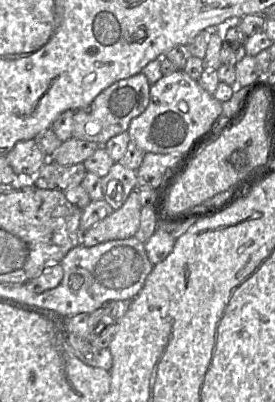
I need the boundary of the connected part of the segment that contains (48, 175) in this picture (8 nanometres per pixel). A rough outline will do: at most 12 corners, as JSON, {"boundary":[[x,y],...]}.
{"boundary":[[47,160],[31,179],[40,189],[64,192],[81,184],[83,163]]}

